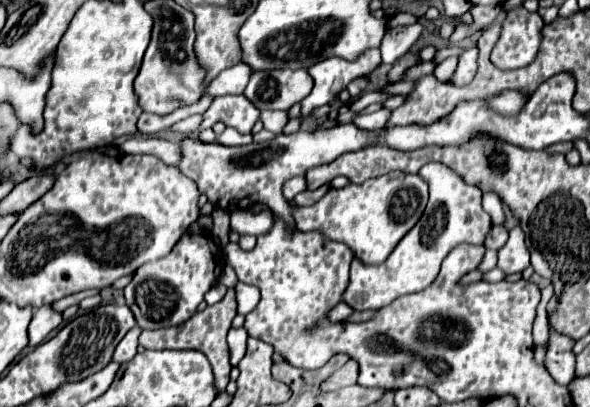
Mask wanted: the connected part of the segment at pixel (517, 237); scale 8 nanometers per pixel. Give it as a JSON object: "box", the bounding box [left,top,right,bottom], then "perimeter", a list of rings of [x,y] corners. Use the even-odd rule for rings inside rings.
{"box":[496,226,530,274],"perimeter":[[[514,226],[510,230],[510,236],[506,244],[498,250],[498,264],[496,264],[504,274],[510,272],[522,272],[530,266],[530,252],[524,244],[524,234],[520,226]]]}

